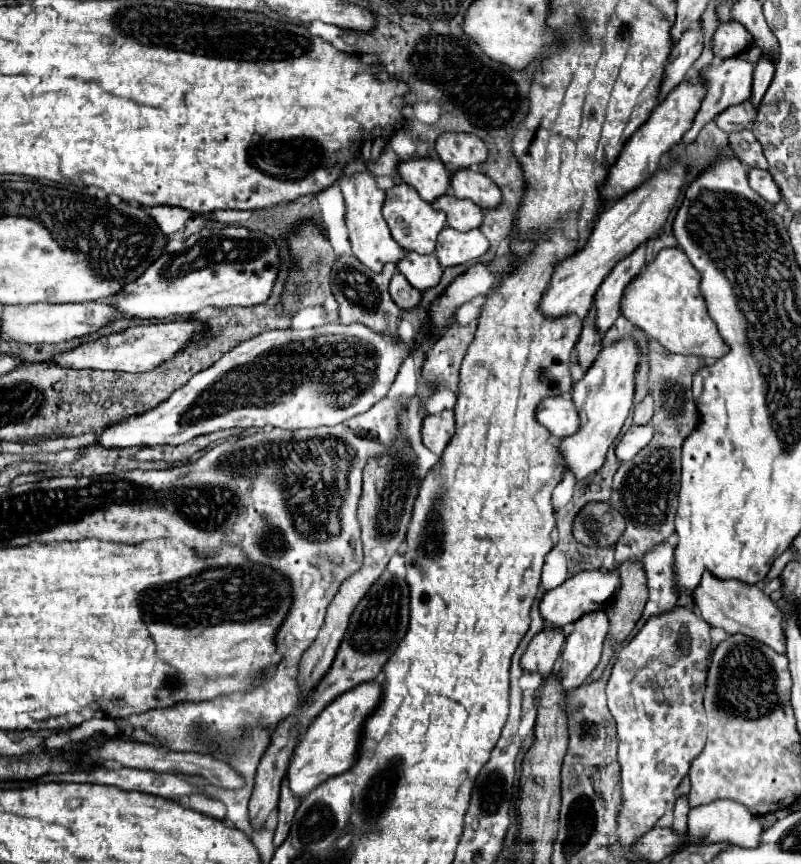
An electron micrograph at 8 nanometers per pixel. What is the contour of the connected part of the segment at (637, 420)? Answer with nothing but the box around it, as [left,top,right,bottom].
[634,396,654,424]

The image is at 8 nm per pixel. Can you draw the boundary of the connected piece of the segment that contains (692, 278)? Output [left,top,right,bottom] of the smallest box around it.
[622,248,728,360]

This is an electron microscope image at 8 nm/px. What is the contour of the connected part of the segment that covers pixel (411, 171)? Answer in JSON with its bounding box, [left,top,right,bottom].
[398,158,450,202]

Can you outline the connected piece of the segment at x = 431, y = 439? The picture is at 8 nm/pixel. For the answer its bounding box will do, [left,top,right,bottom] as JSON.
[422,410,456,454]

